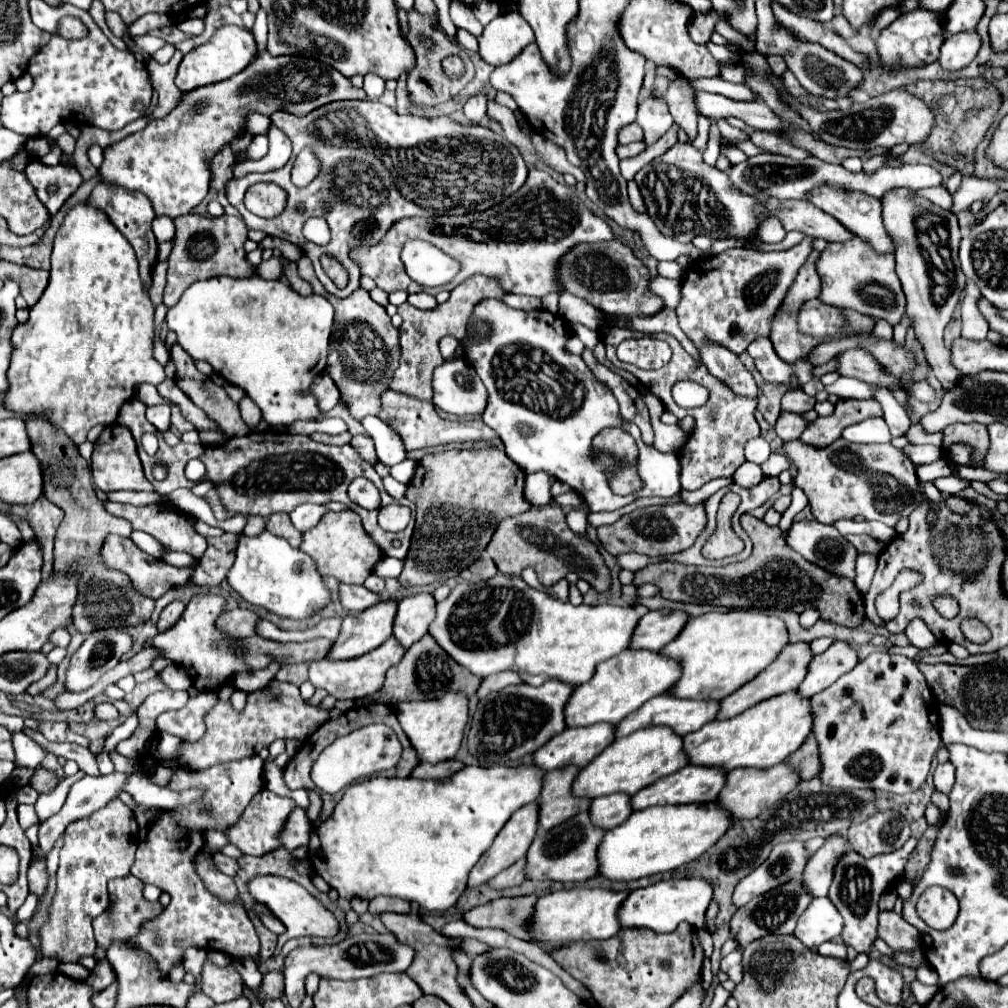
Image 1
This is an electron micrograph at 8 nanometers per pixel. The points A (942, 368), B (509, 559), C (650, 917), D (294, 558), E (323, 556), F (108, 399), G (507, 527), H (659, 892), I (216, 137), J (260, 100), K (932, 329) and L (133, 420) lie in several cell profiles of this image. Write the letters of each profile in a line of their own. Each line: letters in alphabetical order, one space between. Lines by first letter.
A K
B G
C H
D
E
F
I J
L

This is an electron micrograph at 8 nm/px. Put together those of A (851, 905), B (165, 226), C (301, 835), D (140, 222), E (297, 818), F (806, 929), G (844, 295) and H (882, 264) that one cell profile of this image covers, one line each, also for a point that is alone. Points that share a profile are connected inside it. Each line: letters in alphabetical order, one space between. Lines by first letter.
A
B
C E
D
F
G H

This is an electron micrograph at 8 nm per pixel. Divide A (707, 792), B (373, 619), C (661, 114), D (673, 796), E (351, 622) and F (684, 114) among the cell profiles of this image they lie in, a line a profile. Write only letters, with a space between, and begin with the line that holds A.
A D
B E
C
F

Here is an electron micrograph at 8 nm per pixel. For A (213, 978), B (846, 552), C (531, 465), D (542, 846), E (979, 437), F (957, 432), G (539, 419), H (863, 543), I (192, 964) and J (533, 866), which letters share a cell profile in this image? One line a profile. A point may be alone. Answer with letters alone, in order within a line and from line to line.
A
B
C G
D J
E F
H
I

